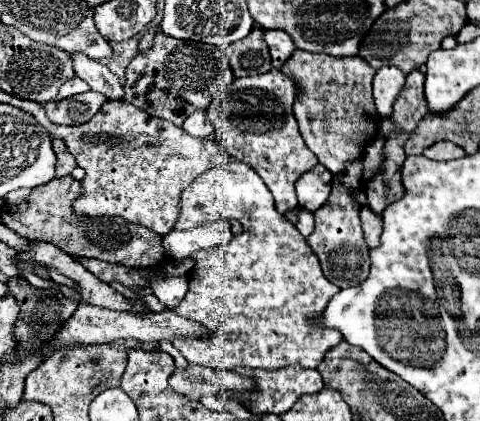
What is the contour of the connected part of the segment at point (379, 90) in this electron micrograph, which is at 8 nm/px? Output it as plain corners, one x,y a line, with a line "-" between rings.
383,67
377,71
373,81
373,97
381,117
391,117
391,105
403,89
405,75
395,67

